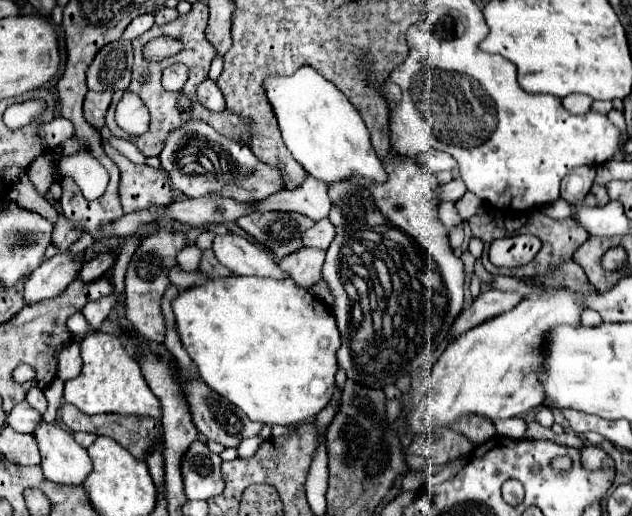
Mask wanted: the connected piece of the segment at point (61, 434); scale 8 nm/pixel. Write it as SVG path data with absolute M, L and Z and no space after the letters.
M43 421L33 435L39 443L43 473L49 481L69 487L85 483L89 471L93 471L91 459L87 451L75 443L71 433L59 425L49 425Z

